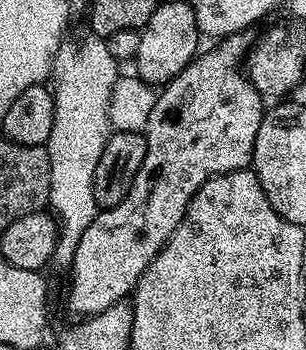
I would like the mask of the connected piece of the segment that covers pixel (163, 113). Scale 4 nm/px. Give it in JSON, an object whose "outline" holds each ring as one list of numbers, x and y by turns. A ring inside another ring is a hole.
{"outline":[[252,33,230,34,216,43,214,50,198,53,192,62,165,86,160,87,155,108,151,108,151,120,143,131,147,140,147,156,131,184,131,192,123,196,115,208,98,209,91,228,83,232,69,278,69,306,77,316,98,314,117,302,126,301,137,289,137,281,147,272,151,260,171,240,171,236,185,221,189,201,199,192,207,180,220,174,246,169,253,161,255,136,259,132,261,117,267,109,263,95,254,88,248,73,243,69,247,55,255,45]]}

